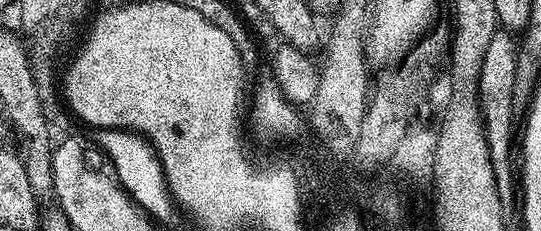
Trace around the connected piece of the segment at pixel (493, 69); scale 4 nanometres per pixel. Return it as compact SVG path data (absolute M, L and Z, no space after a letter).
M498 29L495 37L491 37L491 45L487 45L487 57L483 59L483 69L477 86L477 97L481 101L481 116L485 122L487 145L491 149L491 159L497 178L497 188L501 204L506 209L512 208L513 191L515 195L515 163L509 160L509 154L515 151L515 135L513 139L513 90L517 80L517 56L519 43L508 30Z

